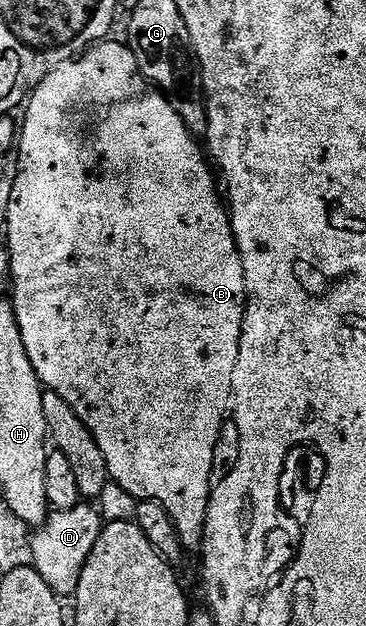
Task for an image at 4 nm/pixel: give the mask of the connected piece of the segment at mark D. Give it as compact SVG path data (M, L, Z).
M79 505L67 511L54 511L42 524L40 530L31 534L32 557L37 561L36 566L41 571L46 584L59 597L77 596L77 575L82 572L82 566L88 561L88 557L102 532L104 519L101 519L90 507L93 506Z

